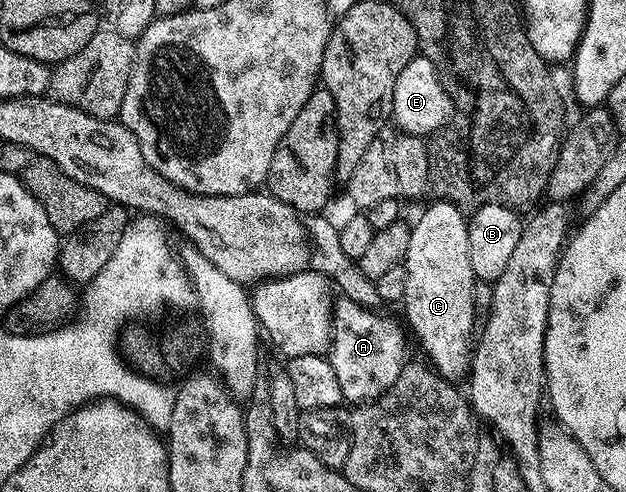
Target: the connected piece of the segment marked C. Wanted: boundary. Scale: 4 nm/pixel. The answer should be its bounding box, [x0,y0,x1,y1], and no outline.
[402,199,474,377]

